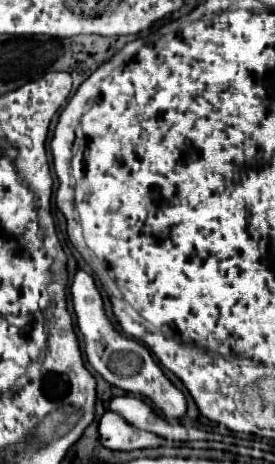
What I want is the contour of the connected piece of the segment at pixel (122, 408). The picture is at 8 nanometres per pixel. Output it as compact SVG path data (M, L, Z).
M121 395L121 397L115 397L111 403L109 403L109 411L121 415L129 425L137 427L137 429L143 429L143 431L149 431L149 433L157 433L159 437L163 439L169 439L169 441L194 441L194 440L206 440L206 441L224 441L225 437L221 439L215 439L215 435L211 435L212 432L206 432L195 427L185 427L181 423L173 423L173 421L167 421L165 417L157 415L143 399L135 397L135 395Z

